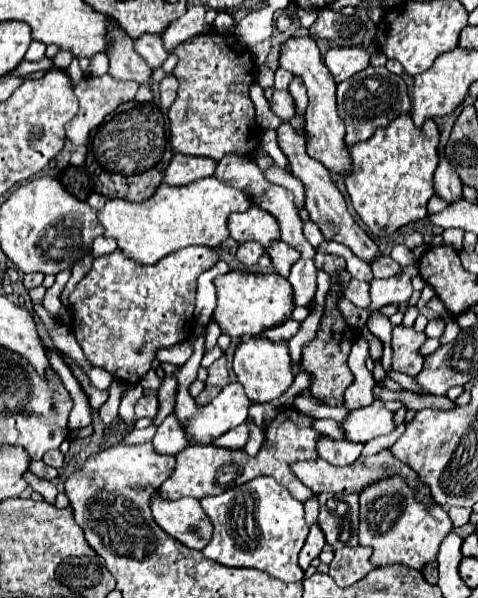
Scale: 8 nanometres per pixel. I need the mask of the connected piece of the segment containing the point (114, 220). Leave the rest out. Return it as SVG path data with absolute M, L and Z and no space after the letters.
M213 175L183 187L169 187L163 183L153 197L141 203L109 199L97 217L105 227L105 237L117 239L119 249L127 257L153 265L165 255L191 245L221 245L225 239L229 239L229 215L249 207L253 207L249 189L233 187Z

